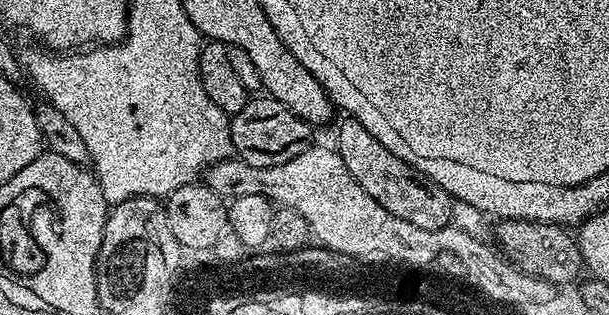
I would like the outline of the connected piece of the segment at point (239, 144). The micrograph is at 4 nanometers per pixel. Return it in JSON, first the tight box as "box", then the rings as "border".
{"box":[229,94,314,168],"border":[[[268,94],[254,95],[239,110],[239,114],[231,117],[229,122],[231,130],[231,142],[233,151],[243,161],[251,166],[270,168],[279,166],[283,162],[291,162],[291,158],[303,154],[311,146],[309,140],[313,136],[314,129],[303,118],[291,114],[283,102],[279,102],[274,96]]]}

